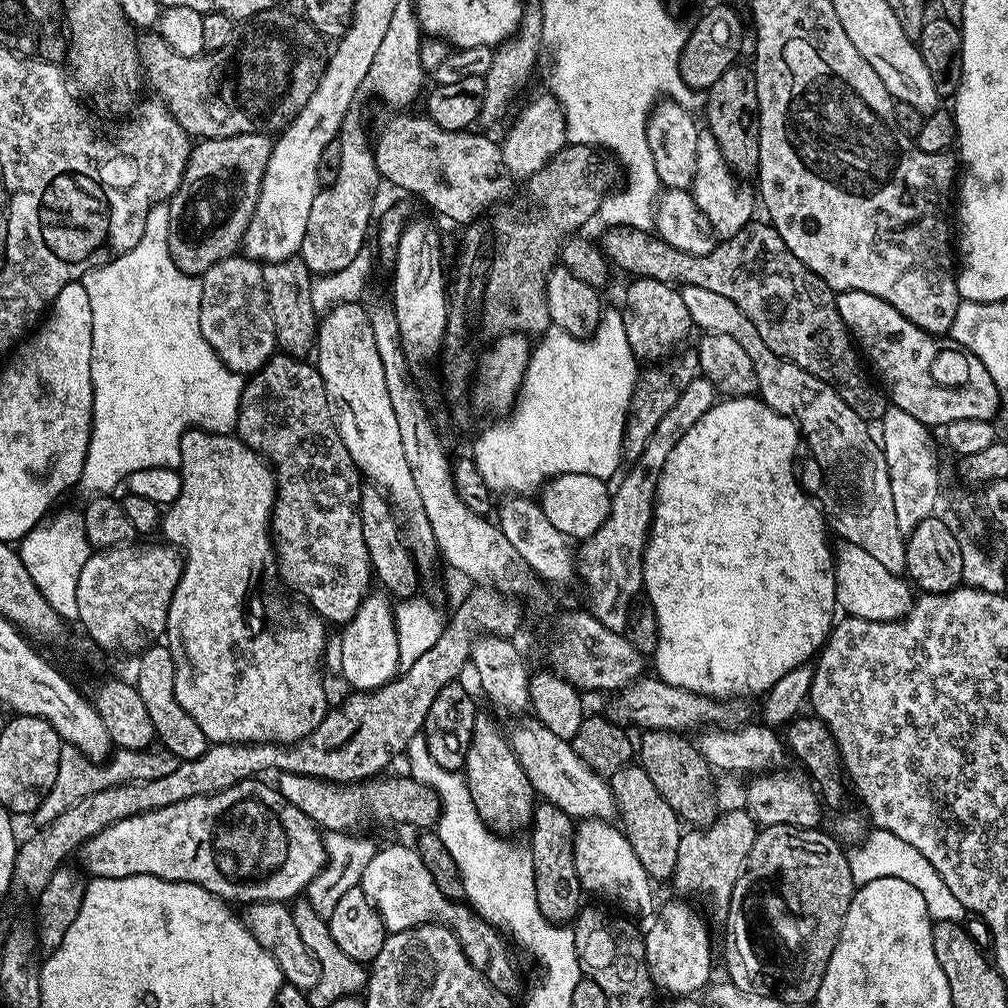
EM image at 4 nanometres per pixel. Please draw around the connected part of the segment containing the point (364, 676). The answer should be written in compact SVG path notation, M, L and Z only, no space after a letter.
M368 595L362 606L358 606L354 618L350 618L350 622L343 625L340 632L342 640L340 676L352 690L360 694L374 692L392 683L400 668L394 608L387 595L379 595Z

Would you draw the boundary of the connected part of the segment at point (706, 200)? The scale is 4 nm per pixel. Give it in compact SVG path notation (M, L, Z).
M701 130L698 134L698 162L694 170L694 187L691 195L698 210L709 219L713 233L720 240L734 238L746 225L753 223L752 211L758 208L758 200L748 188L740 188L741 181L735 172L722 158L722 150L718 150L718 142L714 134Z

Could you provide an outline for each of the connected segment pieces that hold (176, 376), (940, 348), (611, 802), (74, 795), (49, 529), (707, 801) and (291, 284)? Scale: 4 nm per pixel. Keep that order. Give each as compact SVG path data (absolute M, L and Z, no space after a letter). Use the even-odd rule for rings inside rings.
M157 206L150 210L146 220L144 237L126 254L117 256L109 264L102 264L98 268L91 268L84 275L82 283L86 286L86 295L90 298L90 314L92 315L92 357L90 358L90 382L94 402L92 403L92 437L88 443L88 463L85 464L80 475L79 487L85 488L88 494L112 494L115 488L125 483L134 470L147 468L174 468L180 467L180 439L189 428L205 428L208 432L231 433L236 426L238 406L242 398L242 390L246 383L245 377L238 372L232 372L214 354L210 342L202 338L200 329L200 303L202 302L201 277L187 276L178 266L174 266L174 258L170 254L168 245L168 209Z
M865 291L837 293L839 317L861 353L874 364L889 403L913 415L927 428L943 428L959 419L993 421L1002 406L992 371L950 338L934 337L899 314L884 299Z
M528 718L521 728L514 729L512 734L510 732L510 743L513 754L522 770L526 770L526 778L530 778L532 789L541 801L558 806L558 810L576 822L590 819L608 822L616 816L616 800L612 797L609 781L590 770L569 741L558 738L558 734L550 734L539 720Z
M63 743L60 747L58 775L54 780L54 786L42 802L42 806L38 806L38 810L34 814L34 820L37 820L37 825L40 826L50 824L60 814L70 810L70 806L74 806L74 802L82 802L82 798L86 798L90 794L97 793L102 789L112 788L118 784L133 784L138 781L153 781L154 778L166 778L171 772L178 770L181 763L177 756L167 755L160 750L117 749L109 757L109 760L103 764L88 760L73 744Z
M77 509L54 512L19 541L18 551L26 570L48 604L66 622L77 621L78 577L92 553L91 544L86 538L83 513Z
M645 731L638 740L638 763L650 774L650 782L658 789L658 794L670 802L677 816L685 825L693 829L703 829L715 823L718 817L716 810L716 784L712 781L714 770L702 758L699 747L688 741L687 735L679 732Z
M299 258L264 264L263 269L264 289L268 295L270 314L274 318L277 349L285 356L307 357L315 349L318 331L318 313L312 304L313 273L309 272L304 261Z

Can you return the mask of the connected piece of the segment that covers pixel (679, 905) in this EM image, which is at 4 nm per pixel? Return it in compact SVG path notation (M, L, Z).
M683 899L672 900L660 913L655 913L656 921L643 933L644 953L648 963L648 973L653 985L664 992L669 992L672 998L688 998L700 994L704 987L709 987L708 979L712 976L712 940L708 937L708 928L700 921L700 916Z

